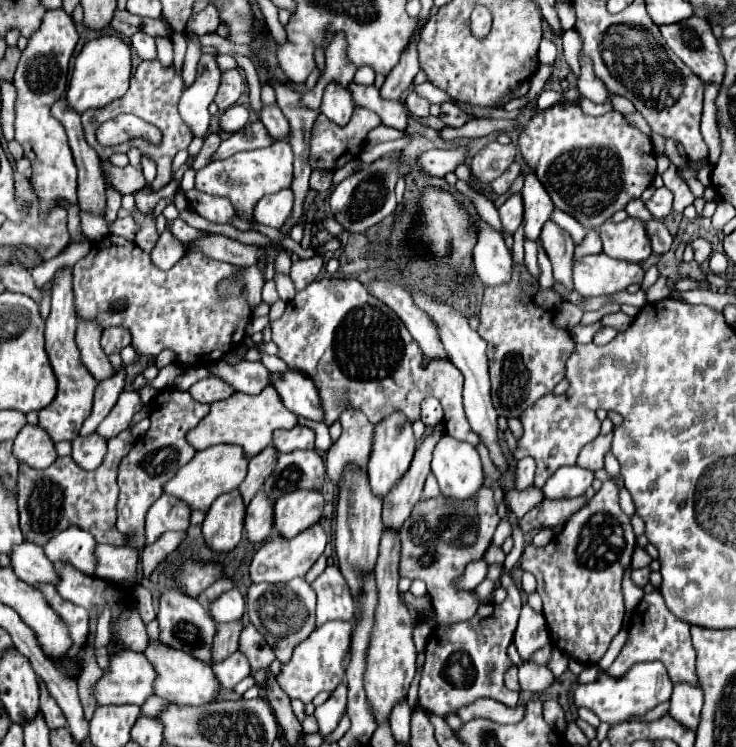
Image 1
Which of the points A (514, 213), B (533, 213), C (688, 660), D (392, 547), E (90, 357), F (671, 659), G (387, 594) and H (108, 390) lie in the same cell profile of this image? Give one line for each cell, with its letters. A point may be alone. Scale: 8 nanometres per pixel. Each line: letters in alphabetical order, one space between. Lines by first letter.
A
B
C F
D G
E
H

